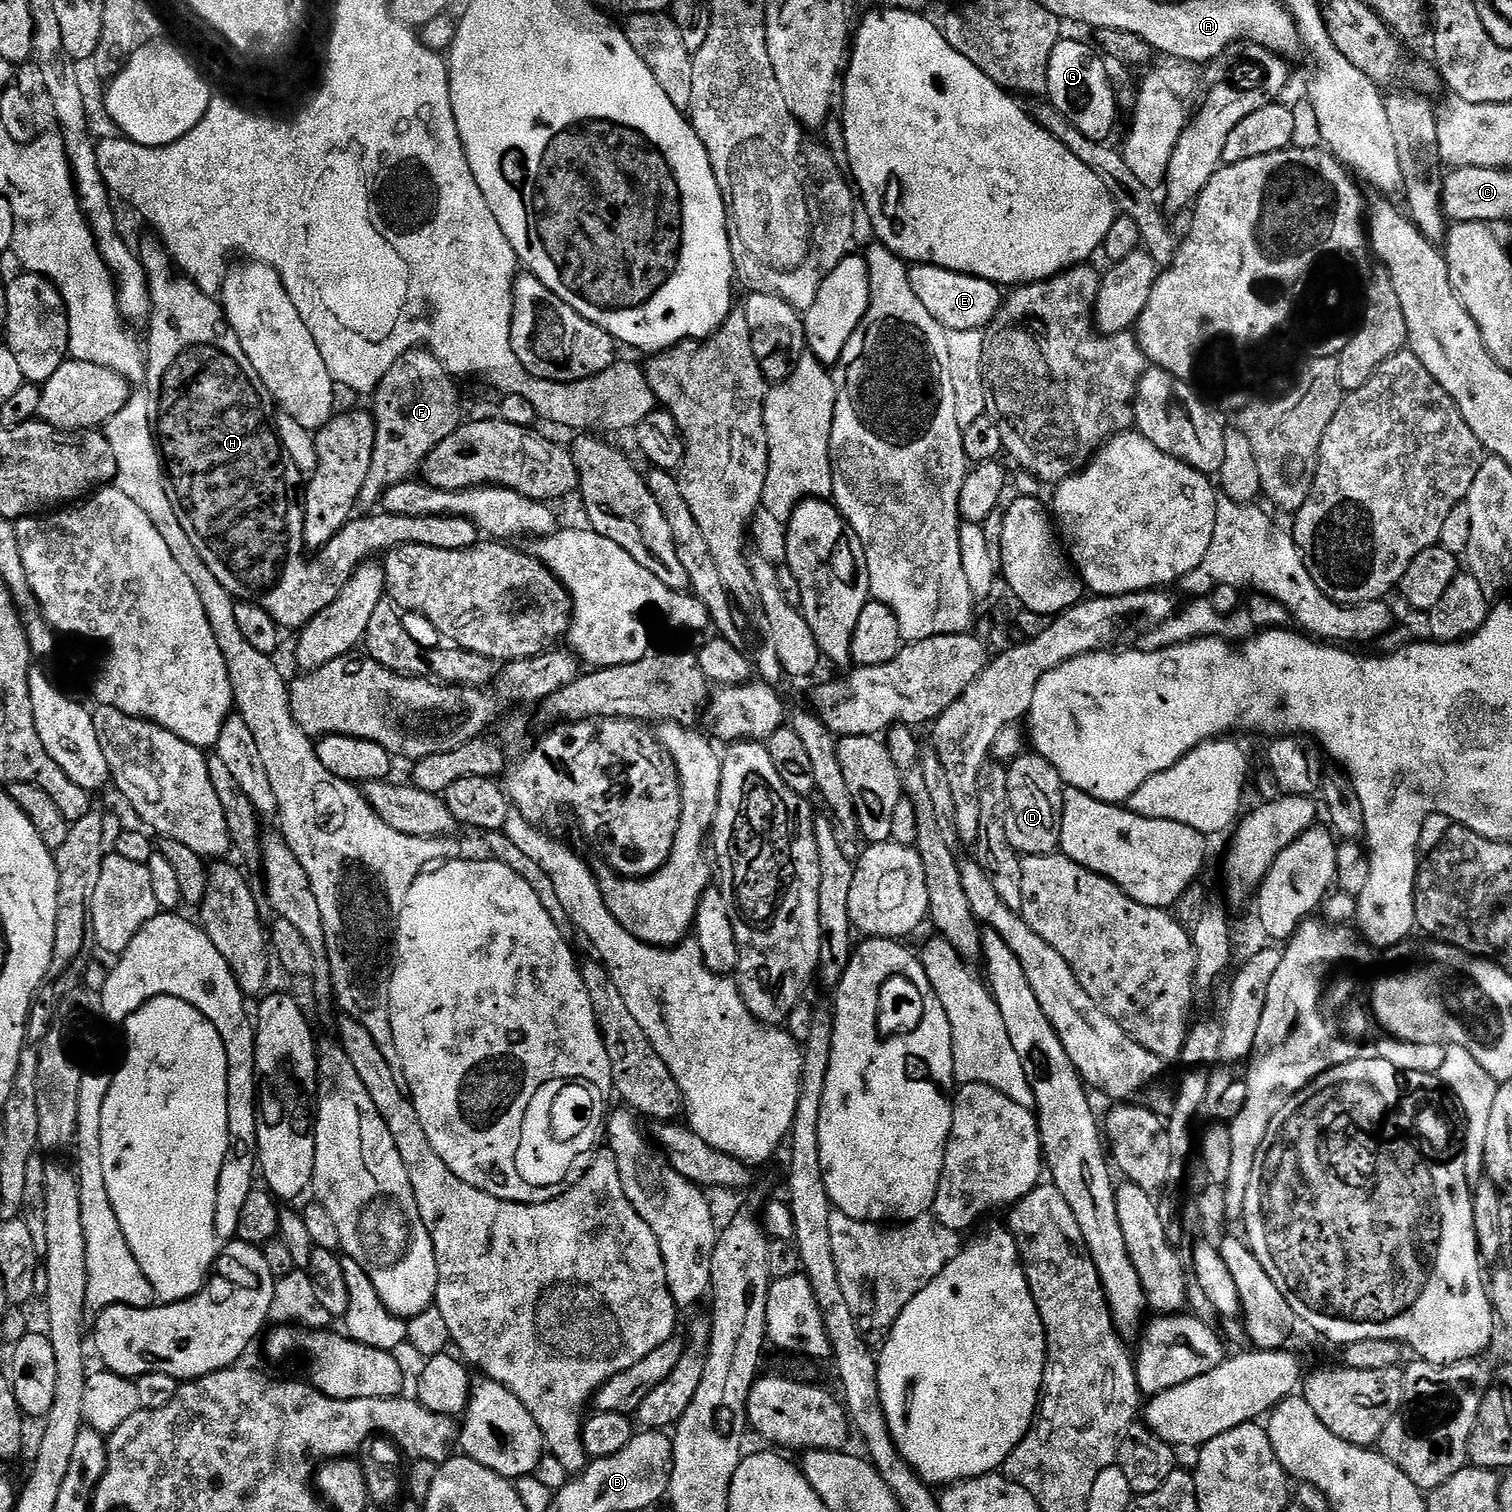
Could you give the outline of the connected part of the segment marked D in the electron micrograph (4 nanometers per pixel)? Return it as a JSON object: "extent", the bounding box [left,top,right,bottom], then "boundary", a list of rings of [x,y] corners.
{"extent":[1006,754,1064,857],"boundary":[[[1021,754],[1007,765],[1010,810],[1006,814],[1006,838],[1021,857],[1050,856],[1060,847],[1064,789],[1058,770],[1035,754]]]}

